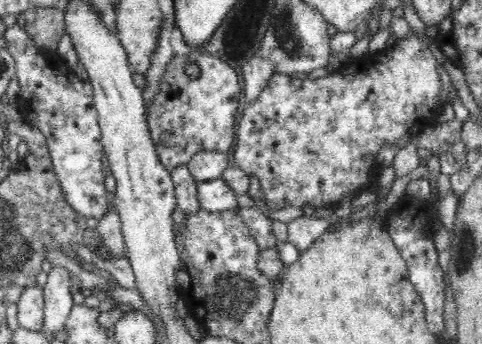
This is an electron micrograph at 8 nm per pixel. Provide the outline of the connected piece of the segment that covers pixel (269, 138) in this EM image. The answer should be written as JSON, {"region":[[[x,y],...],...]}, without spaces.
{"region":[[[413,35],[406,39],[398,39],[392,47],[378,54],[372,54],[368,51],[361,58],[348,58],[342,67],[330,73],[327,77],[299,79],[293,75],[276,73],[272,75],[268,85],[260,92],[260,95],[245,108],[237,129],[237,143],[233,149],[234,161],[238,164],[238,168],[244,170],[248,174],[248,178],[251,175],[258,177],[260,191],[264,193],[265,203],[272,211],[282,209],[287,205],[293,205],[302,209],[307,207],[307,205],[311,205],[314,208],[334,207],[351,193],[358,195],[360,189],[364,189],[366,185],[370,185],[371,182],[378,178],[378,172],[382,166],[376,162],[376,157],[378,157],[378,151],[382,149],[382,145],[396,144],[400,148],[404,147],[427,128],[434,127],[436,117],[438,117],[442,106],[438,98],[438,93],[442,89],[442,79],[440,79],[440,73],[438,73],[436,68],[436,58],[434,58],[432,51],[428,47],[428,44]]]}

